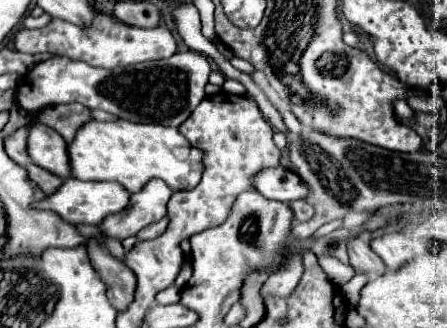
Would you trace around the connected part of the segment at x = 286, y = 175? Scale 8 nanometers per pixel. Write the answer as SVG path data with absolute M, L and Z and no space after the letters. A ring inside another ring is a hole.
M282 166L260 172L254 178L254 188L266 198L286 204L290 204L292 200L304 200L310 194L308 186L292 170L286 170Z

